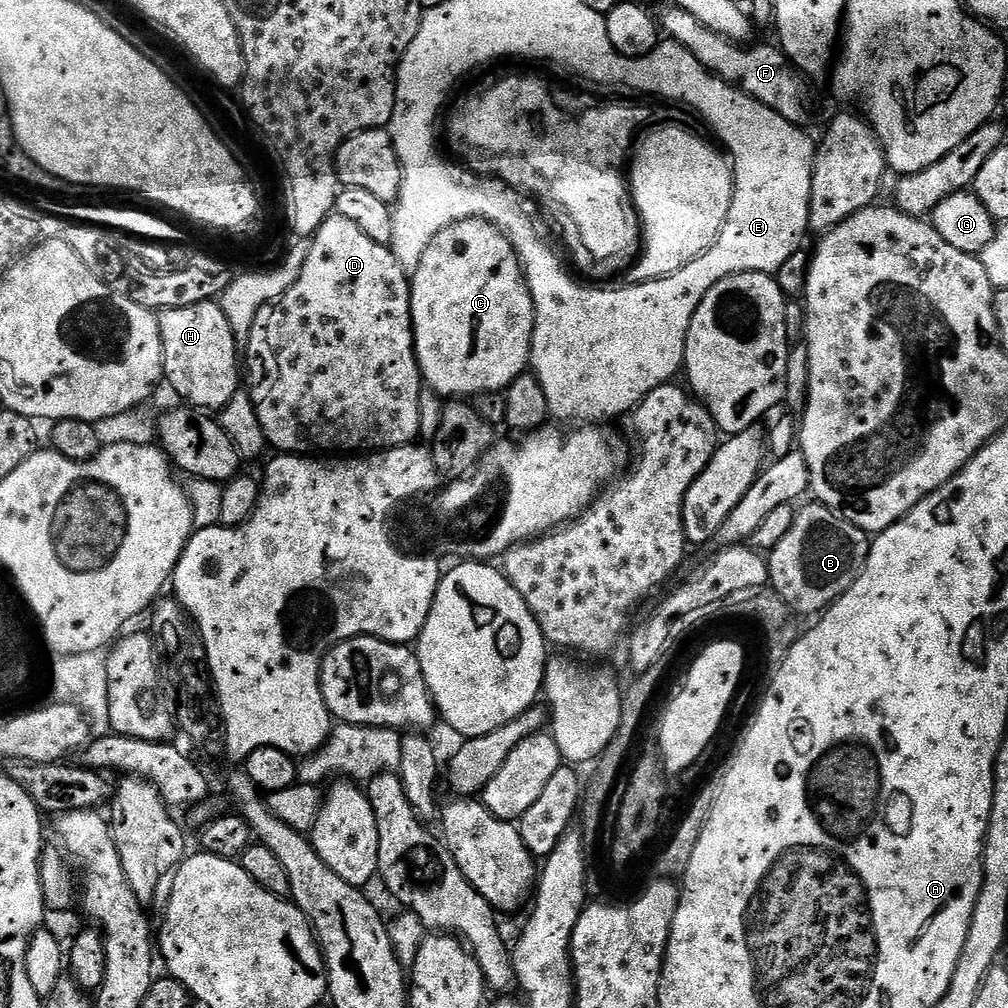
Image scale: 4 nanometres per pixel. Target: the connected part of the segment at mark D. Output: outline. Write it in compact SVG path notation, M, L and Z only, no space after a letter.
M329 214L317 232L310 237L306 262L302 262L298 282L294 282L294 286L290 286L290 290L286 290L284 295L275 301L271 312L268 321L265 324L263 321L247 341L249 360L248 370L246 366L246 384L249 384L247 387L250 389L252 404L256 407L256 417L264 436L273 449L277 448L277 453L371 454L410 444L417 439L416 435L420 432L422 377L416 362L416 343L412 337L412 285L406 269L397 262L389 245L374 242L374 238L366 238L366 234L362 234L362 230L358 230L358 226L350 218Z

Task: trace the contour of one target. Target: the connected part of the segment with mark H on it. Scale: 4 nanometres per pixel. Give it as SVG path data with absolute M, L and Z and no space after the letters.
M211 298L185 308L165 308L158 319L166 384L184 399L181 401L187 407L204 414L218 414L242 384L242 370L236 366L238 338L230 330L226 314Z

